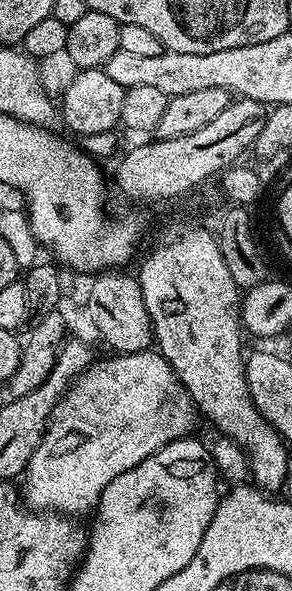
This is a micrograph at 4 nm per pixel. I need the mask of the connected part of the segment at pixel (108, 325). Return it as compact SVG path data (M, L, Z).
M105 271L91 278L92 286L88 293L88 313L92 316L92 325L100 332L100 337L109 345L113 354L142 353L151 350L154 345L150 311L146 311L146 299L142 299L142 287L135 276L128 271Z

